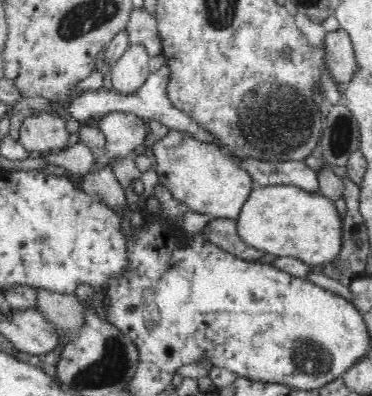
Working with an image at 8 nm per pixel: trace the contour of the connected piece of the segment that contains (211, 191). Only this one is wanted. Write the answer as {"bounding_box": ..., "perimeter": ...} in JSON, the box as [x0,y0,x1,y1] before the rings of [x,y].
{"bounding_box":[147,129,253,220],"perimeter":[[[170,129],[166,137],[158,139],[147,151],[153,157],[161,185],[194,213],[235,220],[253,189],[251,175],[220,147],[199,138],[190,139],[178,129]]]}

